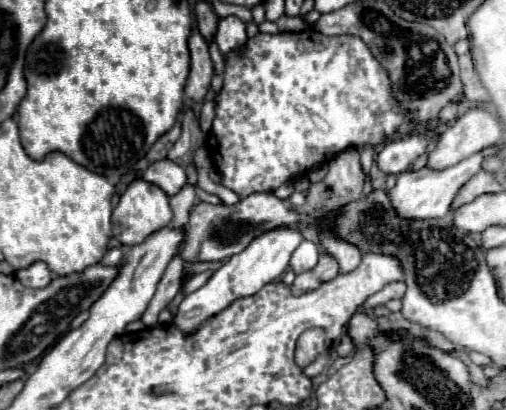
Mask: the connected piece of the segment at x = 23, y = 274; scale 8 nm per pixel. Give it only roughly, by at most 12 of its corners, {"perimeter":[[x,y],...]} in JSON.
{"perimeter":[[36,261],[16,271],[24,287],[46,287],[52,271]]}

